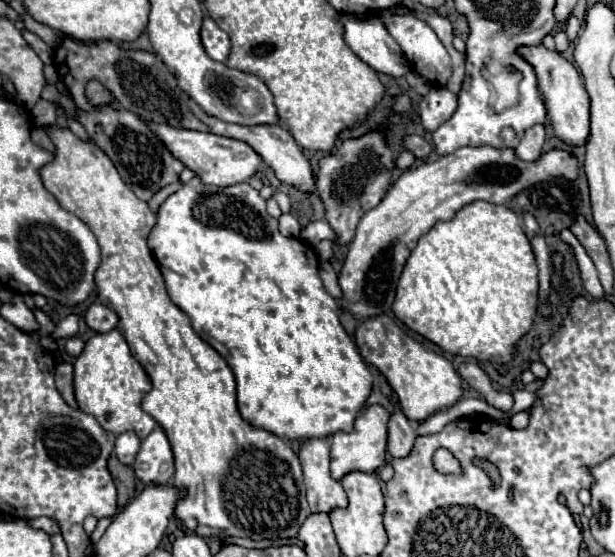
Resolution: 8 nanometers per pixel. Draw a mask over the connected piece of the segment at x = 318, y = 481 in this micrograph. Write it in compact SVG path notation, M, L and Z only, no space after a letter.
M327 437L305 439L299 447L299 461L303 467L307 487L307 501L313 513L329 513L333 507L347 505L347 495L341 483L331 477L329 451L331 443Z

